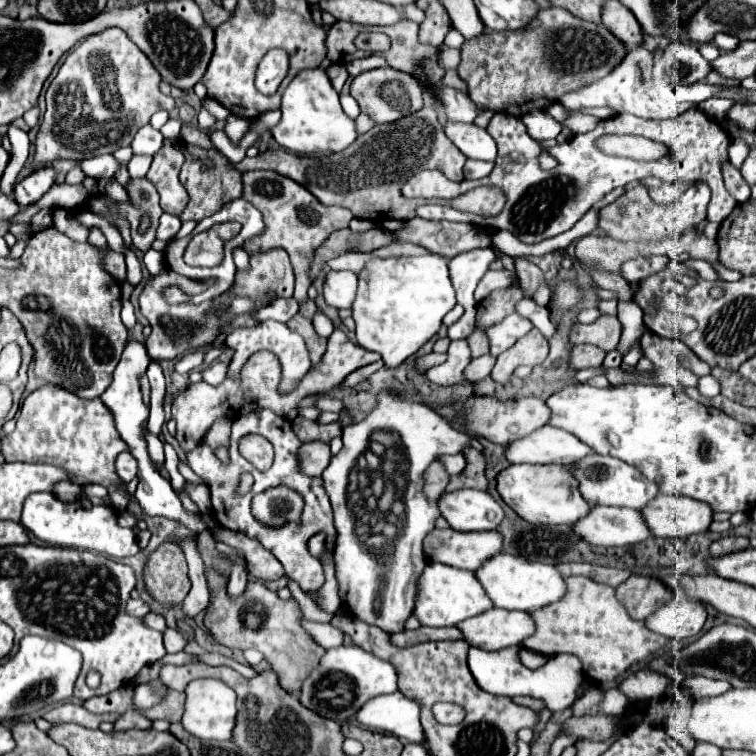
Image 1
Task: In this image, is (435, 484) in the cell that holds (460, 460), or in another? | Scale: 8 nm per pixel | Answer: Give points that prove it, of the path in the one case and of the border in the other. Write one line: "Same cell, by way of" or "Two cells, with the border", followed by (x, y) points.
Two cells, with the border (439, 460), (446, 466), (446, 471), (452, 477)

